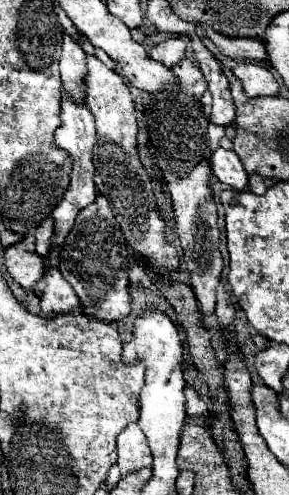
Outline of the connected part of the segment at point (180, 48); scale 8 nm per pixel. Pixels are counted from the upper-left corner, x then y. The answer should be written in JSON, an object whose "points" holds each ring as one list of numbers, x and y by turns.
{"points":[[172,37,172,39,166,39,166,41,158,43,158,45,154,45,148,55,154,61,164,63,166,67,172,67,180,59,184,59,184,53,186,53,186,41,182,37]]}

